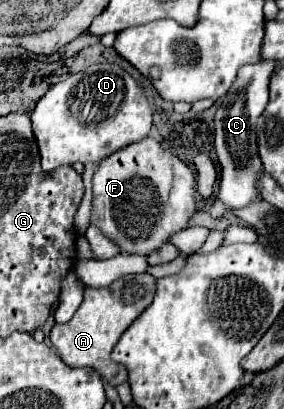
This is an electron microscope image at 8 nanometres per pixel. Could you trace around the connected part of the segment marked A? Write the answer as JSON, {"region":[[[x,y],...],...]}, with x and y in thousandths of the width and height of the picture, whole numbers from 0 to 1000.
{"region":[[[447,670],[412,680],[370,704],[299,704],[299,733],[264,773],[229,792],[194,792],[180,807],[180,836],[222,885],[243,895],[306,895],[342,905],[384,939],[419,944],[447,929],[447,900],[391,880],[391,856],[426,817],[496,773],[496,763],[539,738],[553,685],[532,670]]]}

